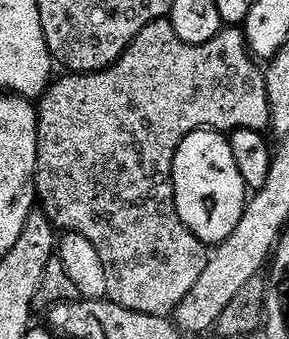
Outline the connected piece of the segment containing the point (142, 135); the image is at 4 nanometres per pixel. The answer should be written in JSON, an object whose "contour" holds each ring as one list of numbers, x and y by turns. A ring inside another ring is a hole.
{"contour":[[169,19,157,20,148,26,144,26,144,30,140,30,140,34,136,34,136,38,128,46,126,53,116,61,111,68,105,68,102,72,83,72,81,74,62,74,62,76,53,81,46,93,37,101,38,109,38,169,34,175,34,186,36,189,37,199,40,201,41,211,45,212,46,217,54,223,55,229,65,230,66,232,79,232,84,238,88,238,88,242,92,242,92,246,96,247,96,252,100,256,100,260,104,265,105,274,108,276,107,297,113,304,124,306,126,309,136,310,137,313,152,314,154,317,171,317,178,308,180,302,188,296,188,291,196,286,197,279,204,272,204,267,207,266,209,260,209,249,201,240,197,240,187,227,184,226,183,220,178,217,178,211,174,205,174,155,180,146,180,142,184,142,184,138,188,138,188,134,193,132,201,132,209,130,212,132,229,133,231,129,243,128,244,130,256,130,260,133,265,133,270,126,270,111,268,110,268,98,266,97,266,73,260,67,259,61,251,56,250,48,246,44,246,34,241,27,226,26,219,32,216,38,212,38,212,42,204,42,203,44,189,44,184,42,176,34,176,30,170,24]]}

